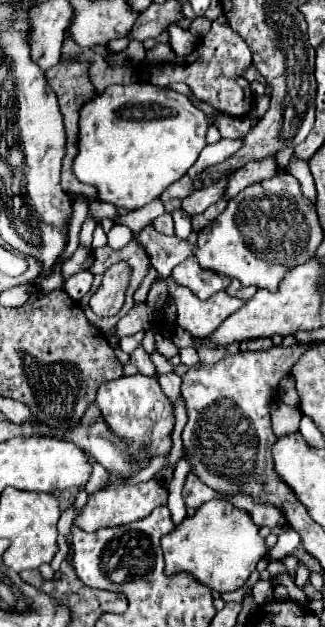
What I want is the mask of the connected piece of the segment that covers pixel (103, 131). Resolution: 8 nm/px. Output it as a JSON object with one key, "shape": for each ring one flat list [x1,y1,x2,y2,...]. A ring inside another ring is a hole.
{"shape":[[148,82,110,86,80,108,74,174,80,182,98,190,98,200,136,210,158,198,190,170,206,146,206,130,204,112,170,88,158,88]]}

